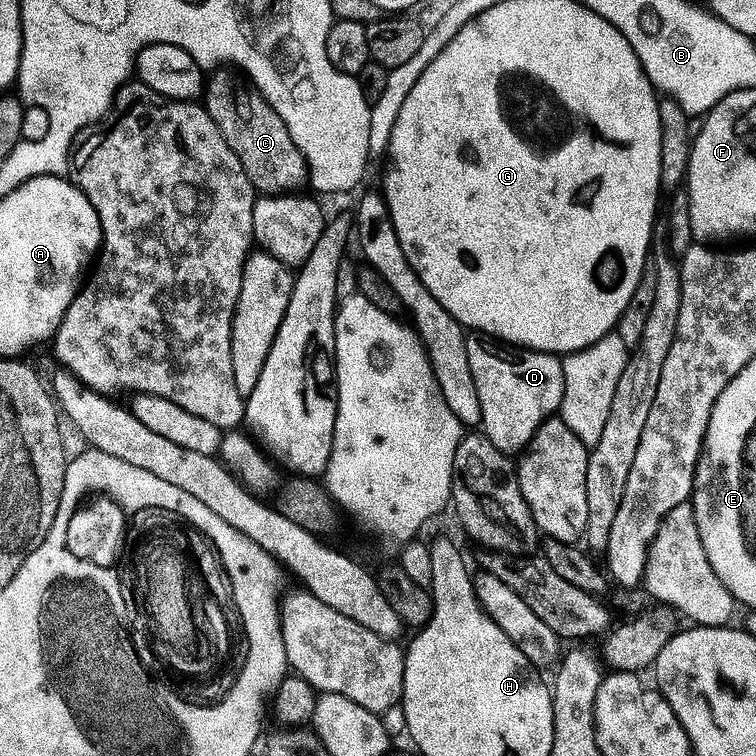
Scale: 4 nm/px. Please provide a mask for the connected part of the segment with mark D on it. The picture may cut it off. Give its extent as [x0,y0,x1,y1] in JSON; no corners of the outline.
[466,334,566,454]

